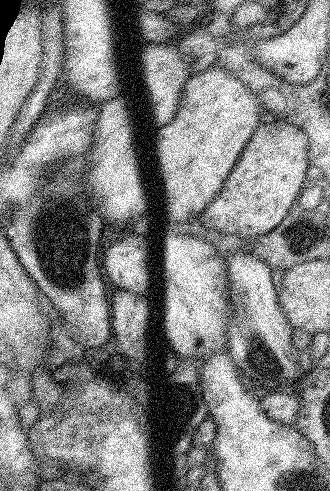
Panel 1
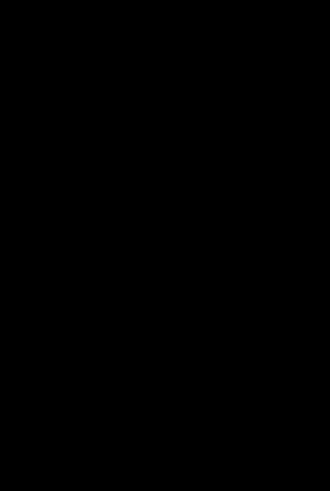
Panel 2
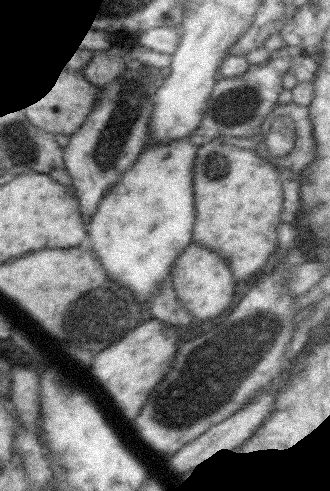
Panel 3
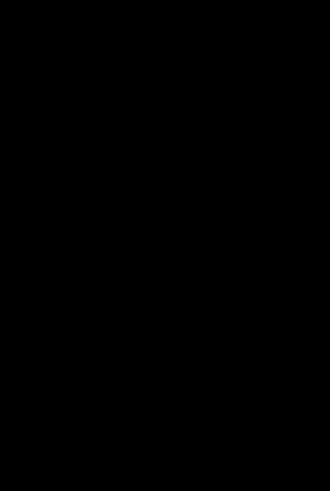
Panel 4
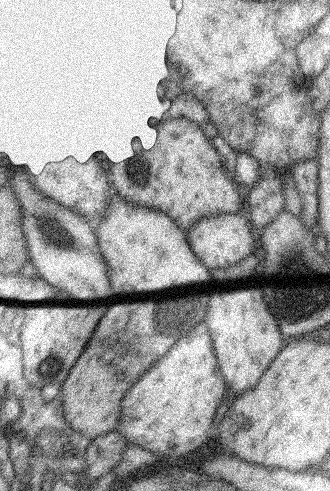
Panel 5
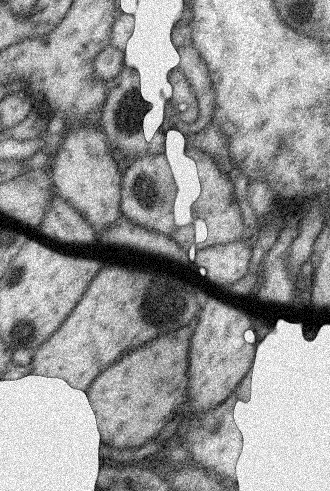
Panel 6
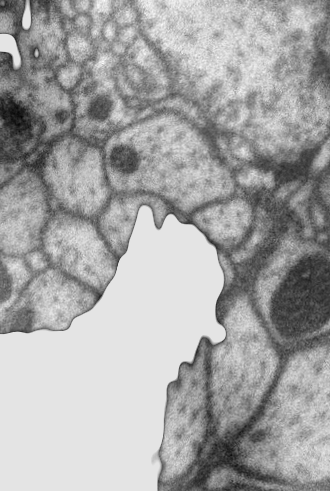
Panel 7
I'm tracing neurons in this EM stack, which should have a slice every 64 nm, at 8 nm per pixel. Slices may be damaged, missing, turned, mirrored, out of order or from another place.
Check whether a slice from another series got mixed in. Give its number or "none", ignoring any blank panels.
none

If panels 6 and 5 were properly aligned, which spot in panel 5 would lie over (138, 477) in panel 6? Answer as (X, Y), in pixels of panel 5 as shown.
(204, 481)

